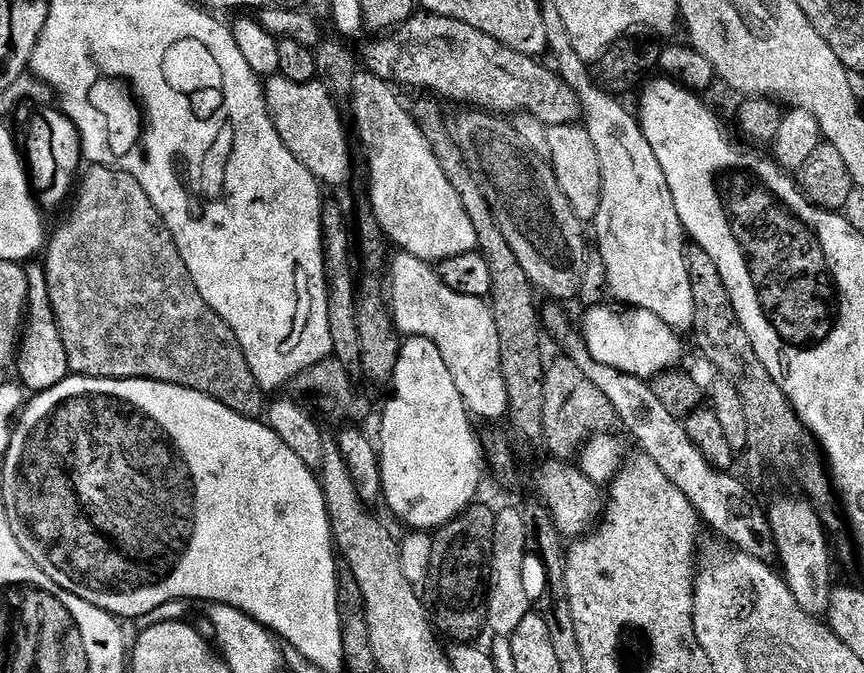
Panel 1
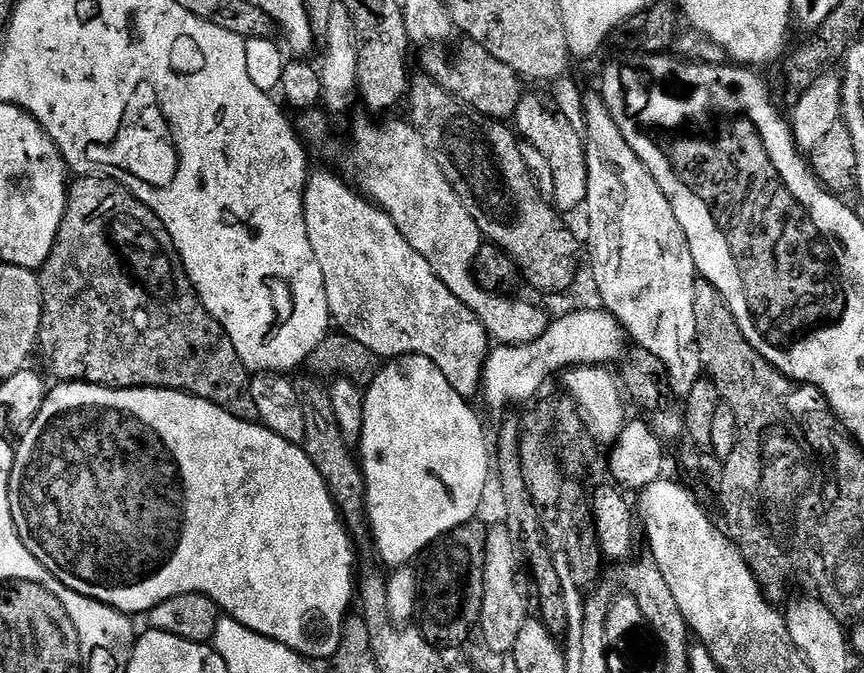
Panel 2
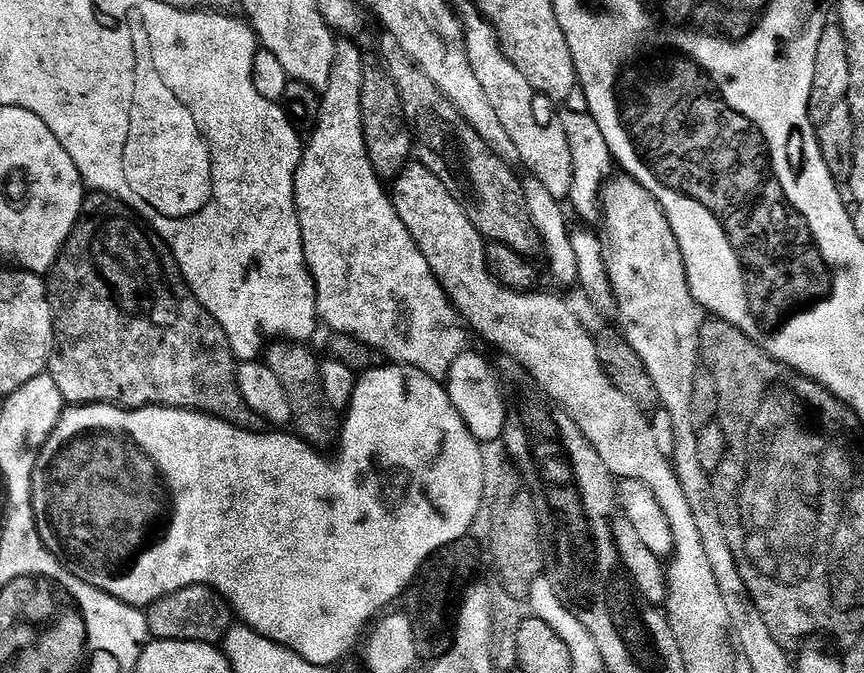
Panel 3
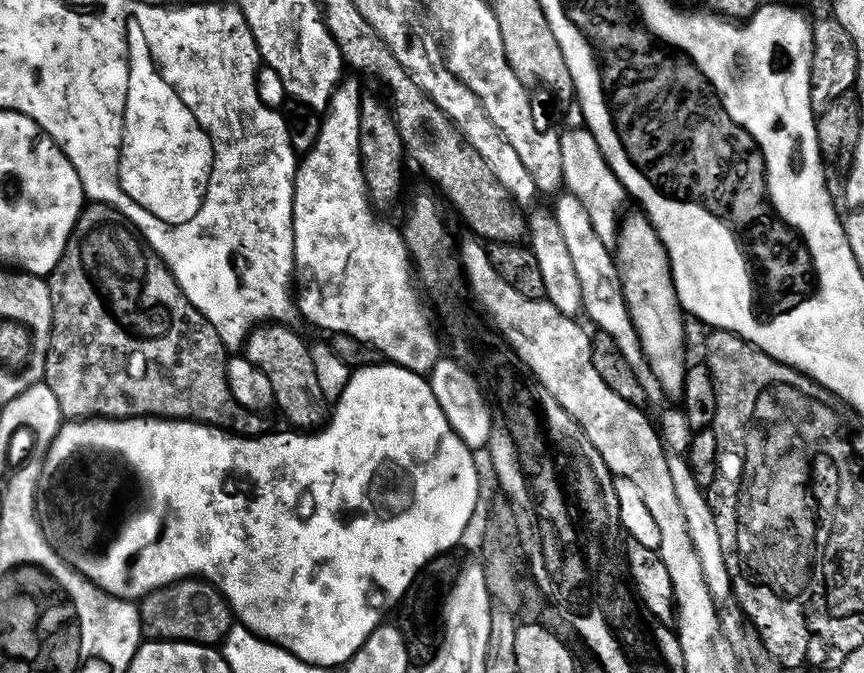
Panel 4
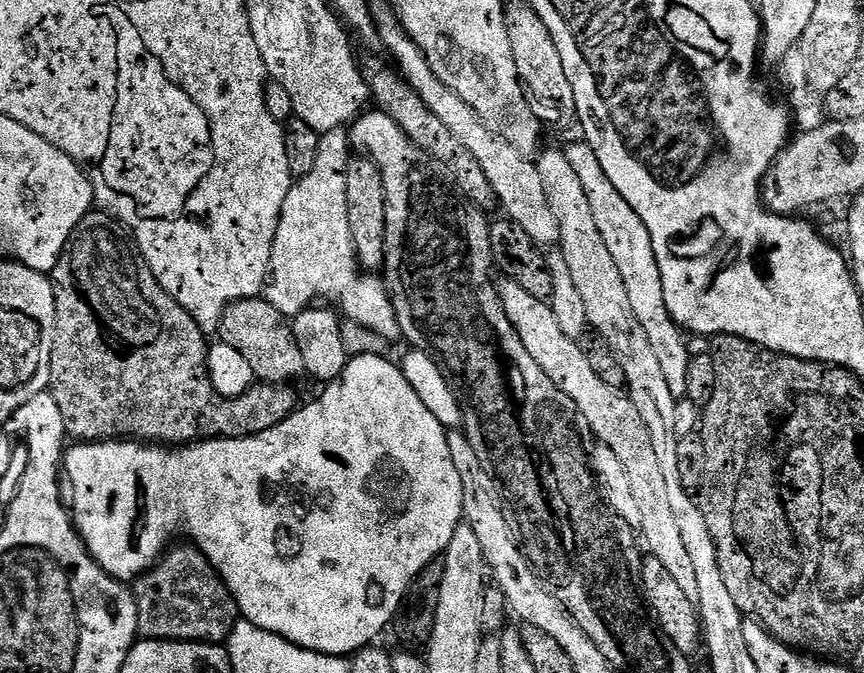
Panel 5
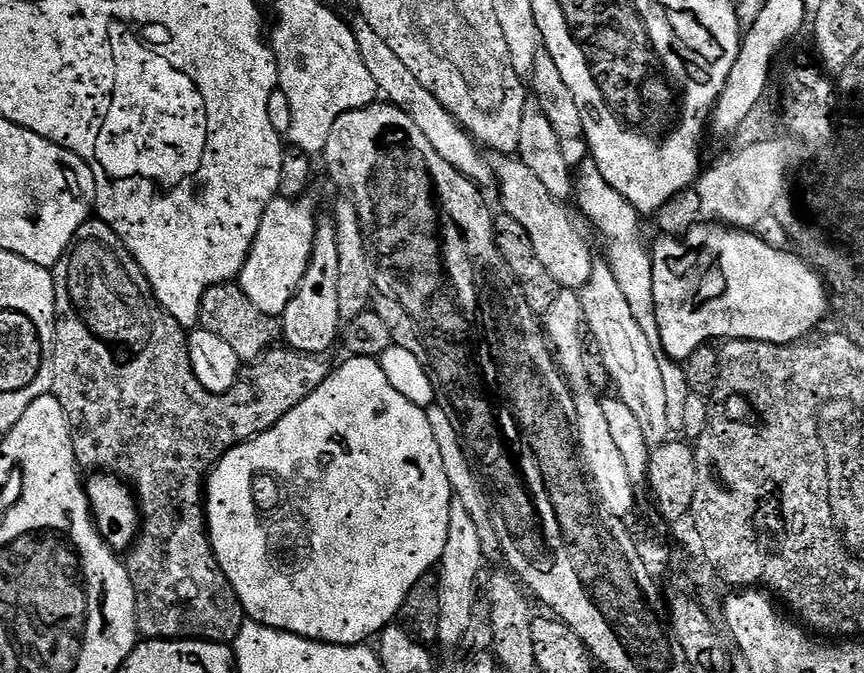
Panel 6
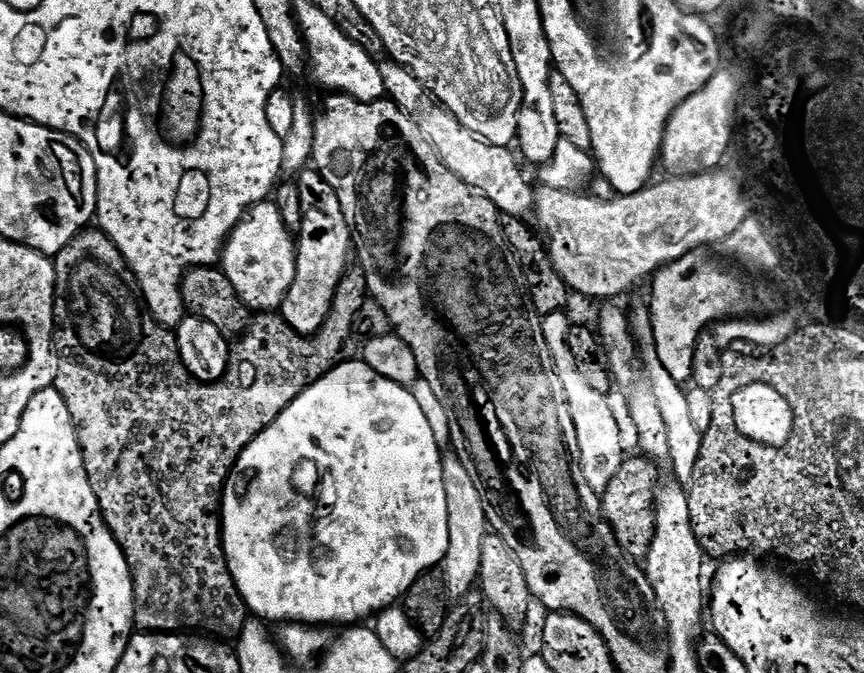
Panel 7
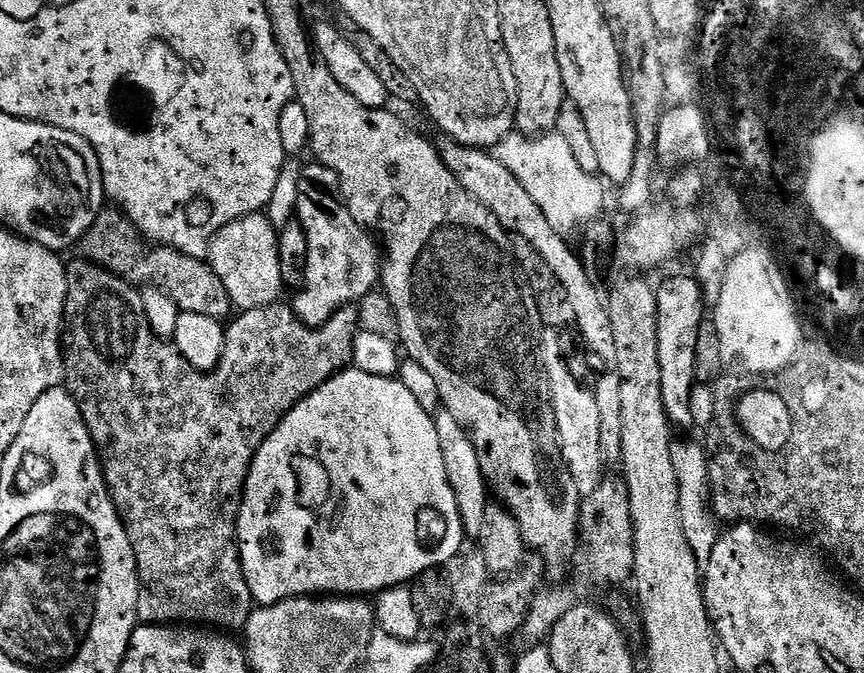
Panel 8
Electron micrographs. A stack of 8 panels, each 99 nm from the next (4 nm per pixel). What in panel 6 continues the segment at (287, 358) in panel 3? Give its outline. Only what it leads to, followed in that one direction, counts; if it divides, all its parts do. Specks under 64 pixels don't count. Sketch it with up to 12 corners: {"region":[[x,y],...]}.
{"region":[[236,282],[206,290],[199,323],[259,361],[282,336]]}

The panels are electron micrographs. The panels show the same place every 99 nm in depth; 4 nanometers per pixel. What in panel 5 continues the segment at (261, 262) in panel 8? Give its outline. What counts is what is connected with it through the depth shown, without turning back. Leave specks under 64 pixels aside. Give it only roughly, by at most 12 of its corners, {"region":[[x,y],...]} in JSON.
{"region":[[321,135],[282,208],[266,299],[317,302],[402,335],[388,285],[362,270],[348,209],[354,149]]}

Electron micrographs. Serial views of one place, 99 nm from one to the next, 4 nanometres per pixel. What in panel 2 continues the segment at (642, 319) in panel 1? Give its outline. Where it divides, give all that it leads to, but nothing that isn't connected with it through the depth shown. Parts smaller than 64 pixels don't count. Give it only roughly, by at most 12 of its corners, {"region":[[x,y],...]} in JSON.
{"region":[[608,311],[568,312],[534,342],[496,346],[482,397],[500,412],[551,372],[619,361]]}

